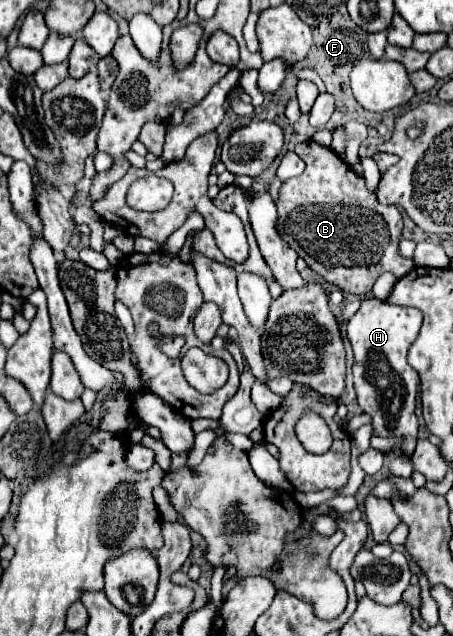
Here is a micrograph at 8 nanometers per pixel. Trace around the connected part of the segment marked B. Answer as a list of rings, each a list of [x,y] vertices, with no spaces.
[[[306,141],[296,145],[296,153],[306,163],[306,169],[302,175],[282,183],[276,207],[278,233],[298,257],[328,283],[362,297],[372,297],[372,285],[384,271],[394,273],[398,279],[410,273],[412,259],[404,259],[398,253],[400,211],[394,205],[382,205],[376,191],[370,193],[366,189],[364,177],[342,163],[332,149]]]

